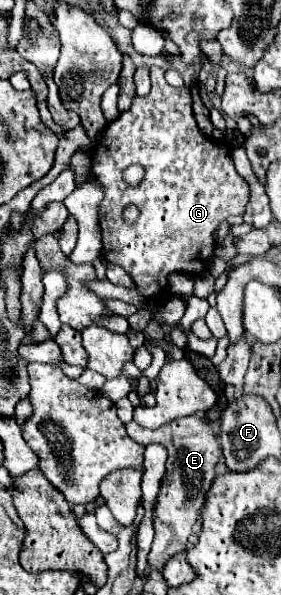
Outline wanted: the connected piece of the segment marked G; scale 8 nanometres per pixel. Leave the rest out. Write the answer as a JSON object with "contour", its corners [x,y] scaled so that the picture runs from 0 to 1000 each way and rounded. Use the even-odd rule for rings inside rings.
{"contour":[[[537,111],[537,138],[544,138],[544,148],[537,148],[537,155],[530,155],[530,161],[523,161],[523,165],[480,161],[466,182],[459,182],[452,188],[423,192],[416,202],[388,205],[381,215],[359,222],[359,229],[338,235],[338,242],[331,242],[331,249],[324,249],[324,299],[367,316],[367,326],[374,326],[374,329],[367,329],[367,339],[352,343],[352,376],[359,376],[359,397],[367,397],[367,424],[359,424],[359,434],[367,434],[381,444],[431,447],[431,450],[473,467],[473,474],[480,474],[495,494],[502,494],[516,504],[552,504],[552,501],[566,501],[580,491],[594,491],[594,484],[601,484],[594,464],[601,464],[609,457],[651,457],[651,461],[715,461],[715,457],[730,457],[737,447],[744,447],[751,427],[765,424],[765,397],[758,397],[758,393],[765,393],[772,380],[779,380],[801,366],[815,366],[815,363],[865,363],[865,360],[872,360],[872,346],[879,346],[886,329],[893,329],[886,306],[836,286],[829,269],[822,269],[822,255],[815,255],[815,252],[786,252],[765,239],[737,235],[737,229],[701,215],[694,198],[687,198],[687,182],[680,182],[680,175],[687,175],[687,171],[680,171],[680,151],[658,148],[658,145],[651,145],[651,148],[616,148],[616,145],[601,145],[601,141],[587,138],[587,118],[566,114],[566,111]],[[466,276],[495,276],[495,279],[516,282],[509,303],[502,303],[495,309],[480,309],[480,313],[452,309],[445,299],[438,299],[445,282],[459,282]],[[466,343],[488,346],[488,353],[502,356],[495,366],[488,366],[480,373],[452,373],[452,370],[438,366],[445,350],[466,346]]]}

